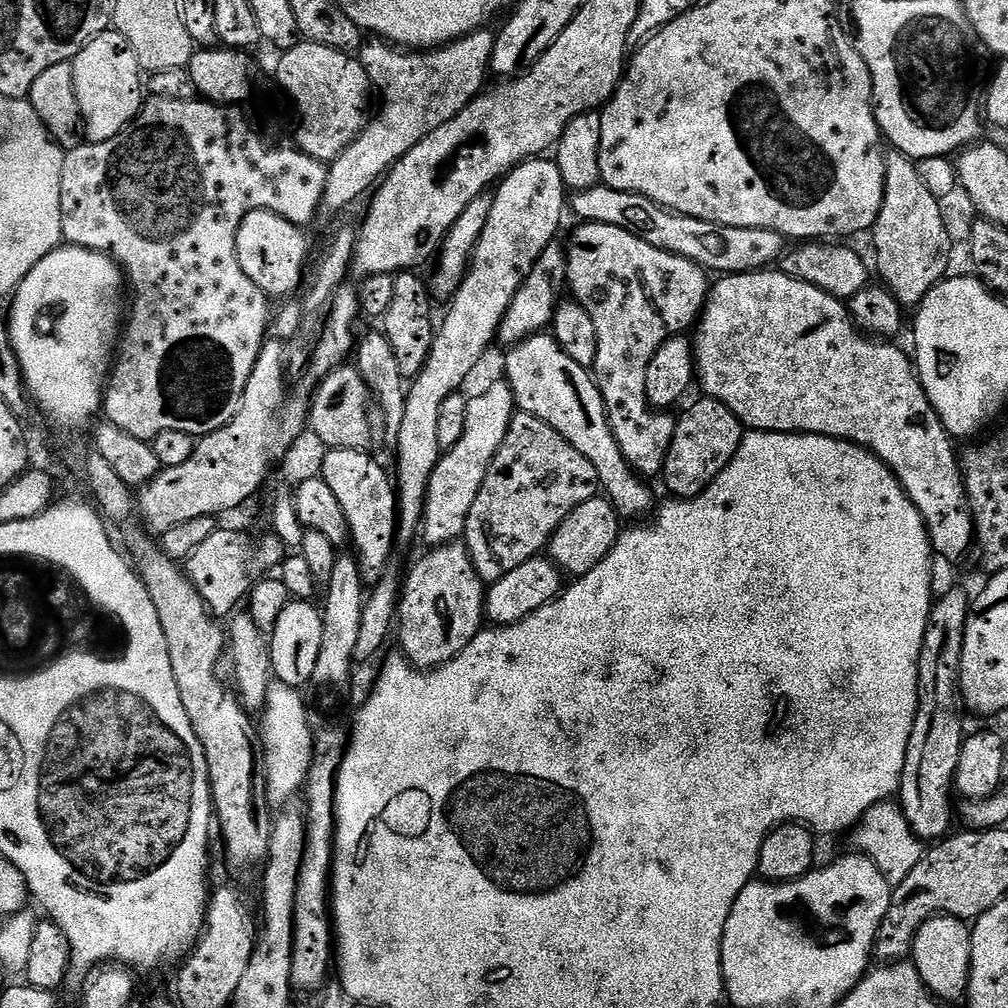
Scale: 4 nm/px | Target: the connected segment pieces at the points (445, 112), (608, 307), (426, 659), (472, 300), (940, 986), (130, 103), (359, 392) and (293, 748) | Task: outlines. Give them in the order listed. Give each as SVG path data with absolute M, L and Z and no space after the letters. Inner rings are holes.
M492 30L471 32L461 40L453 40L451 44L431 50L401 50L379 38L369 39L361 47L358 59L372 80L373 89L378 93L379 99L380 96L384 99L384 105L381 106L380 113L377 116L375 113L364 125L363 130L356 135L356 140L350 142L350 146L346 146L346 150L342 150L342 154L331 161L322 201L323 211L340 212L359 196L367 197L379 185L388 169L393 168L407 152L414 150L418 142L422 142L430 134L434 134L438 126L450 122L450 118L466 110L468 103L485 91L484 79L490 76L495 45L496 32Z
M581 223L572 232L572 241L567 241L568 279L566 288L572 291L571 299L590 314L594 330L598 330L598 354L591 366L591 373L602 394L606 418L618 442L622 458L641 478L659 477L664 471L666 454L674 438L677 417L664 410L653 410L646 398L646 366L650 358L671 336L691 329L699 321L704 310L704 301L710 291L710 276L703 268L681 256L658 250L650 242L642 242L634 234L618 226Z
M463 543L441 544L428 550L428 553L409 570L402 584L398 603L398 634L403 655L409 664L421 669L431 670L450 662L482 630L485 623L484 598L486 585L481 580L467 547Z
M555 159L525 160L499 181L495 189L490 218L482 230L482 238L474 250L462 286L447 305L449 308L444 321L441 324L439 321L435 329L424 369L406 388L406 410L394 445L399 543L408 544L415 536L417 539L422 528L430 474L434 474L442 455L438 446L438 418L442 402L463 389L460 387L479 366L492 340L494 344L502 318L506 318L506 310L510 310L510 302L514 302L542 250L546 250L550 241L557 239L559 232L556 231L560 228L564 212L566 216L566 189Z
M932 916L918 930L912 943L911 963L915 964L920 981L937 1001L965 999L968 975L972 969L973 929L956 916Z
M99 32L71 61L71 66L74 70L74 94L78 94L83 139L90 144L101 144L114 138L140 113L142 107L142 69L134 54L134 46L130 46L120 32Z
M352 366L335 368L323 377L310 396L307 427L321 439L328 450L334 448L367 449L372 440L372 420L368 417L370 393L364 379Z
M279 682L269 683L268 693L264 699L262 715L262 776L268 779L266 796L273 805L284 806L292 795L304 787L304 780L312 765L312 731L308 725L309 709L306 700L300 697L297 689ZM265 768L265 772L264 772ZM273 800L273 801L272 801ZM288 800L288 801L287 801Z

